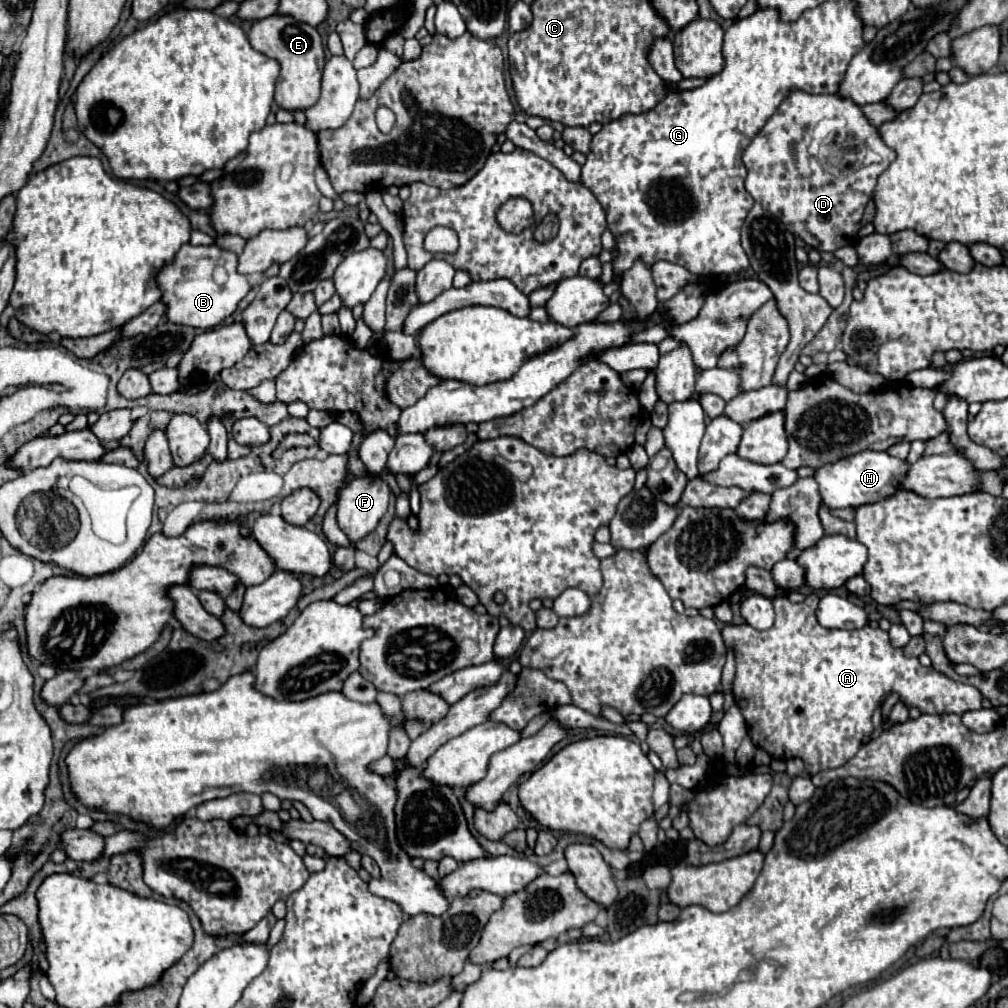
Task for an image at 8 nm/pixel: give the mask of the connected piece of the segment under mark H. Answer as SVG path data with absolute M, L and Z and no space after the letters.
M861 451L859 455L851 455L831 465L823 465L815 471L815 479L819 483L821 499L831 509L841 507L861 507L867 503L877 503L895 495L897 487L903 483L903 475L909 471L909 463L905 459L895 459L887 455L887 451Z

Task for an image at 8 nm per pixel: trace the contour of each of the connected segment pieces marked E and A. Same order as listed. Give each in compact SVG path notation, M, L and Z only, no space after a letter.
M271 15L255 21L249 31L249 43L253 49L273 57L281 65L281 75L275 85L275 103L281 109L297 111L307 109L317 103L321 91L321 69L325 63L325 51L321 35L315 27L301 23L289 15Z
M815 593L807 595L803 603L791 603L783 597L775 599L773 605L777 617L775 625L767 631L753 629L747 623L727 625L723 629L725 645L735 647L735 703L743 711L753 743L771 757L783 761L801 757L811 775L843 765L857 753L863 739L871 735L873 711L885 693L899 693L907 707L917 707L921 713L929 715L963 715L967 711L981 709L983 697L975 687L953 681L933 667L923 667L917 657L907 657L903 647L895 647L883 629L871 629L869 625L853 631L821 627L815 615L819 607L819 597Z

